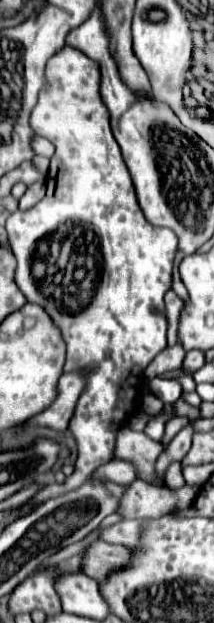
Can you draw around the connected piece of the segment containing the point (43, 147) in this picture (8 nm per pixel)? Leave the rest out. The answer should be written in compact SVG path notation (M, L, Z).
M36 137L34 139L34 153L42 155L42 157L52 157L54 155L54 145L44 137Z

